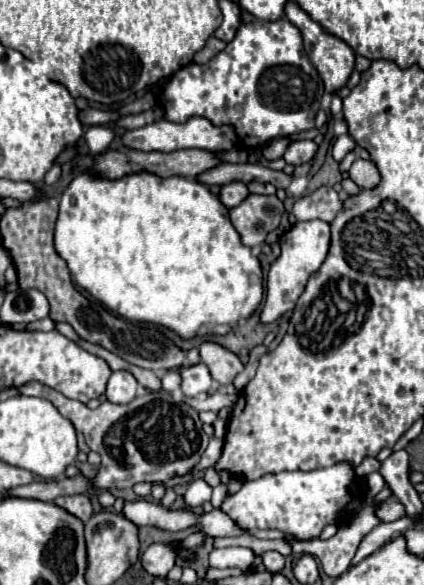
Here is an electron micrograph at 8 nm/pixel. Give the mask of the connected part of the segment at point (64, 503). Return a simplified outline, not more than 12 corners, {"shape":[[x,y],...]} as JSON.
{"shape":[[85,494],[59,496],[57,506],[87,522],[93,514],[91,500]]}

